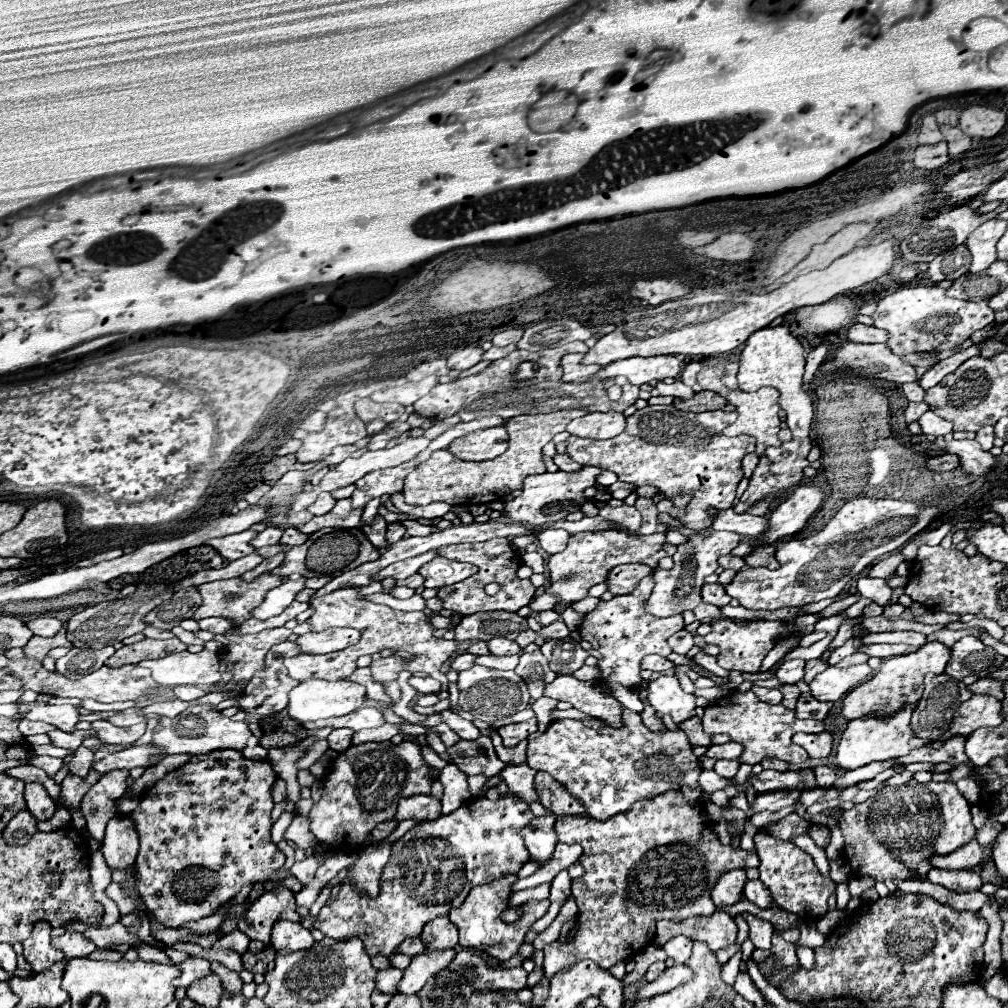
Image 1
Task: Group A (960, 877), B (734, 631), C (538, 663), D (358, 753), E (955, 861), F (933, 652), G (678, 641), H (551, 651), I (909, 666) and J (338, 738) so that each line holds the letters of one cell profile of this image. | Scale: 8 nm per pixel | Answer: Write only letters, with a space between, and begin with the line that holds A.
A
B
C
D
E
F I
G
H
J

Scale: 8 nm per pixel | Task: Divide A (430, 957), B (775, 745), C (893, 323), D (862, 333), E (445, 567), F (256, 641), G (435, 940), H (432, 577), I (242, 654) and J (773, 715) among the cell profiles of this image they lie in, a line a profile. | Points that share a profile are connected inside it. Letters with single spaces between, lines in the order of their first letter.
A
B J
C
D
E H
F I
G

